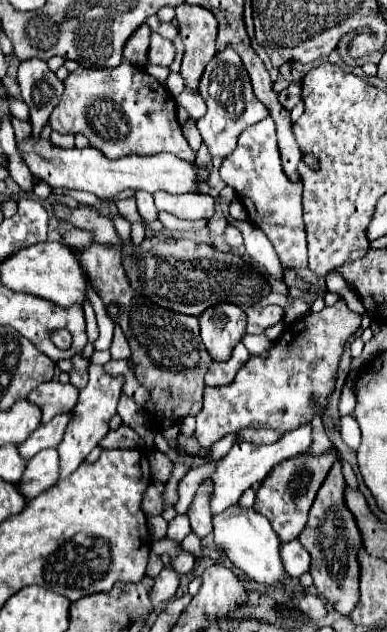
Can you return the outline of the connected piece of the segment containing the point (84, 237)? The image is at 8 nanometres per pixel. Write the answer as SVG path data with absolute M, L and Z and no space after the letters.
M73 228L73 230L67 230L67 232L63 234L61 244L63 244L63 246L69 246L71 250L75 250L75 248L89 248L89 246L93 244L91 240L93 240L93 234Z

